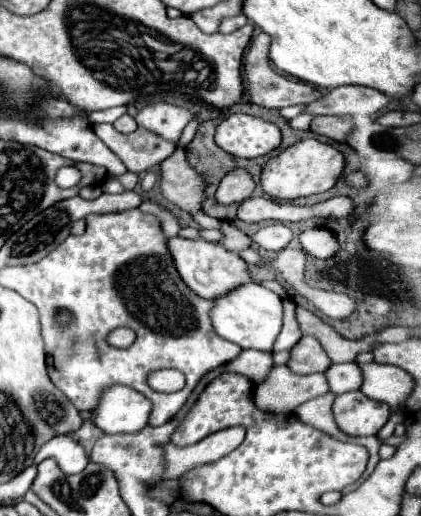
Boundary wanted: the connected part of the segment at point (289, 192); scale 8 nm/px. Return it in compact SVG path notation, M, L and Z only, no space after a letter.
M309 138L269 158L261 170L261 186L265 194L271 198L295 200L301 196L311 196L311 194L321 194L331 190L339 180L341 172L343 172L343 154L325 142Z

